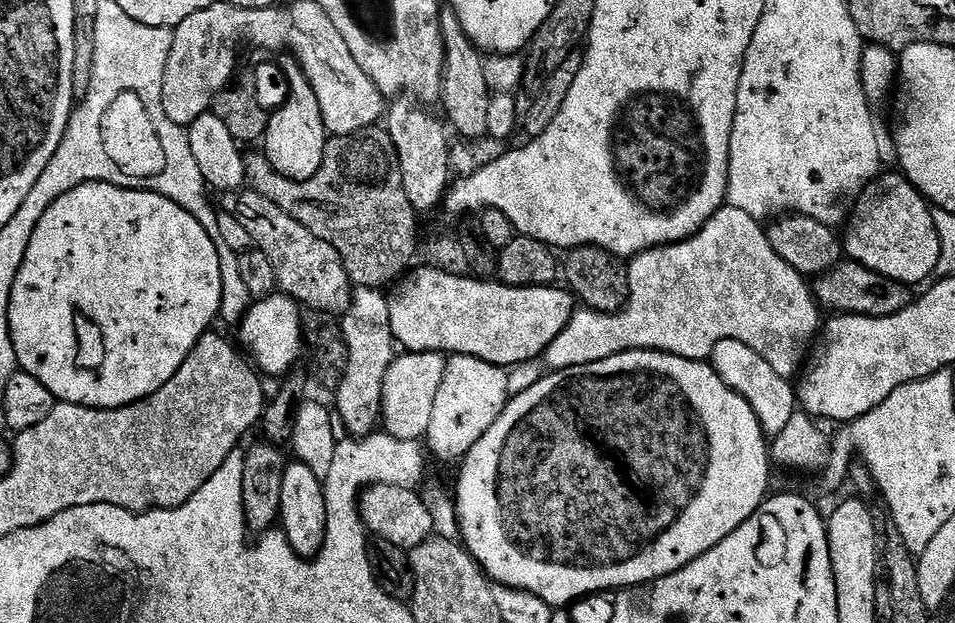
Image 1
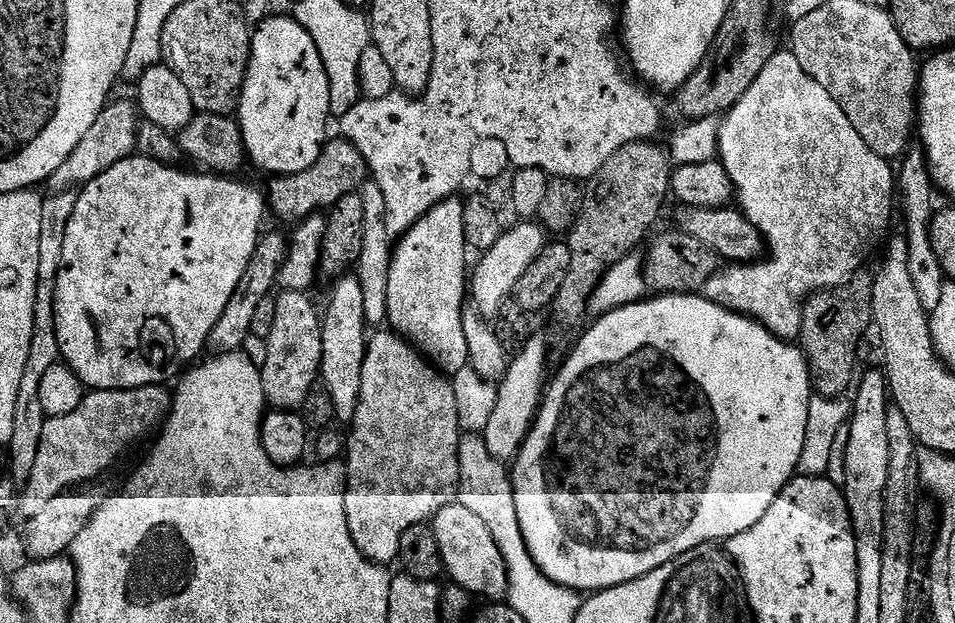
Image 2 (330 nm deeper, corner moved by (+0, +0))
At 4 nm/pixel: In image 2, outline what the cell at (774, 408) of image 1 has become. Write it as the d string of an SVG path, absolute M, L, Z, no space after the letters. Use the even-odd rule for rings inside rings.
M791 50L777 51L776 56L770 58L770 62L766 62L762 74L758 74L758 78L754 78L754 86L750 86L750 90L746 90L746 94L742 94L738 103L723 117L720 124L718 159L723 164L726 174L730 174L732 187L738 193L739 211L743 212L746 218L750 218L750 222L754 222L754 226L758 226L767 252L766 258L757 259L755 262L721 267L720 271L712 275L710 282L706 282L702 295L726 310L737 312L739 316L751 316L753 320L757 320L759 324L769 328L780 340L799 341L802 330L802 314L804 313L802 305L808 297L813 296L816 292L838 288L847 282L865 267L864 259L867 258L868 251L875 246L876 240L882 239L881 241L883 241L889 235L888 227L892 224L892 194L894 198L894 193L897 191L894 168L888 165L891 163L885 157L874 154L874 150L870 150L870 146L866 146L866 142L862 142L862 134L858 134L858 130L854 130L854 126L850 122L850 118L846 118L842 106L838 106L838 102L834 102L834 98L830 98L828 91L814 78L810 78L810 74L806 74L806 70L802 70L802 62L798 62L798 58Z

